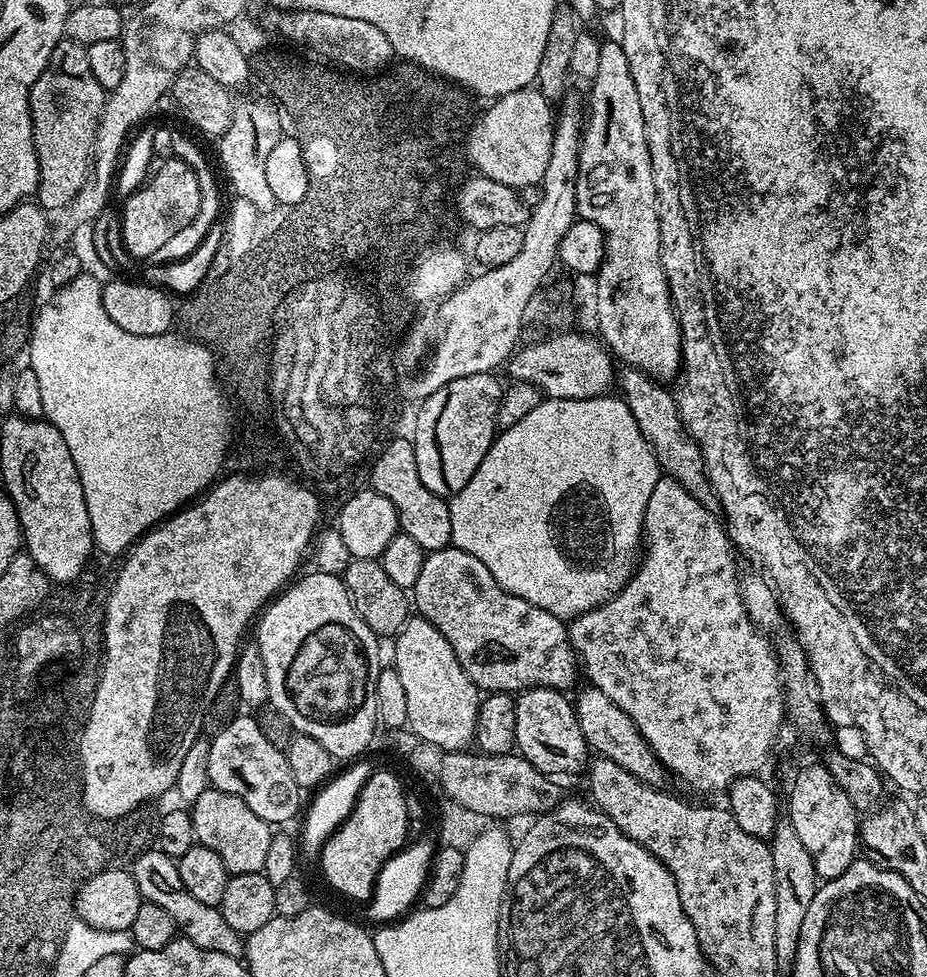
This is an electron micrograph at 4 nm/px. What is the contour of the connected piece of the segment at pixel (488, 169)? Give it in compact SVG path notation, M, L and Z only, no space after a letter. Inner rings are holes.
M535 87L520 89L519 95L508 95L508 99L501 101L491 110L487 117L476 126L476 131L472 132L469 152L472 152L472 159L476 160L475 171L494 182L502 182L517 190L531 184L539 185L540 179L546 174L546 162L550 162L552 137L548 134L548 126L553 122L553 105L545 96L540 95Z

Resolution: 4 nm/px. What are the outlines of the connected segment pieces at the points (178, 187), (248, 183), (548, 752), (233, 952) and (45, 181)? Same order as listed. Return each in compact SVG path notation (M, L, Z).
M169 158L162 166L154 169L151 175L131 196L123 201L122 239L129 257L147 261L169 238L174 238L182 226L194 222L198 206L202 202L202 190L198 190L198 177L186 162Z
M244 100L241 104L239 101L233 107L230 126L218 141L220 165L227 176L227 183L232 186L236 196L252 202L260 214L270 210L276 201L266 182L266 158L270 150L274 150L274 142L278 142L282 135L282 116L277 105L264 100Z
M528 688L515 697L516 747L519 755L549 778L560 778L563 772L576 772L590 760L590 749L578 726L573 701L559 688Z
M159 850L146 851L136 857L134 875L141 897L149 904L162 906L162 910L170 910L177 929L192 940L194 946L202 950L214 950L218 954L243 957L244 940L241 933L230 930L230 925L226 918L222 918L219 908L206 906L206 902L198 902L198 898L194 898L194 894L190 894L190 890L182 886L182 874L178 874L178 866L173 857Z
M67 38L60 40L58 46L54 46L54 54L50 54L50 62L46 62L46 70L42 70L38 82L34 82L30 90L30 118L34 134L34 150L38 154L38 186L35 199L41 208L64 210L82 190L92 167L92 147L98 134L98 122L102 118L105 99L104 88L98 86L94 73L90 71L85 45L79 44L77 40Z

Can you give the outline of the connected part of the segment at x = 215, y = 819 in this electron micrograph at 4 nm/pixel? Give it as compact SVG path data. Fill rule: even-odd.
M209 786L191 803L190 813L195 843L214 850L214 854L222 858L222 866L226 866L229 874L237 876L264 871L266 853L270 851L274 828L262 818L258 818L258 814L254 814L254 810L250 810L250 806L242 802L242 798Z

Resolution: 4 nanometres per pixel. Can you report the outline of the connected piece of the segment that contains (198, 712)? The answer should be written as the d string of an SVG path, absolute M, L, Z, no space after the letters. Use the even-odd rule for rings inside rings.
M229 480L223 487L216 489L209 500L192 512L184 513L179 519L161 528L155 534L141 536L130 551L123 557L124 565L115 573L119 579L116 591L112 592L112 601L106 611L105 642L109 655L107 676L100 687L100 696L96 700L95 712L88 723L88 732L84 737L84 763L87 768L88 804L105 818L118 819L130 814L136 808L143 808L149 802L156 802L163 792L171 793L176 786L178 772L186 754L196 739L204 732L204 719L208 716L208 707L216 700L220 687L229 683L236 667L236 654L245 639L244 631L257 619L258 613L293 579L300 559L305 559L317 531L316 523L322 519L322 512L316 509L316 500L285 480Z

